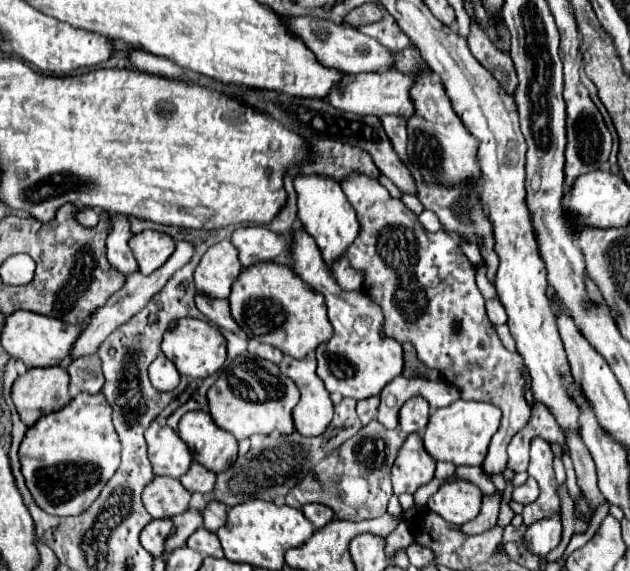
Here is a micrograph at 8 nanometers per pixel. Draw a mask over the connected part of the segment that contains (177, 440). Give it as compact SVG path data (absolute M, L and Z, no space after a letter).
M153 421L151 427L145 431L145 439L149 445L149 461L155 475L179 479L189 471L193 457L187 445L171 427Z

